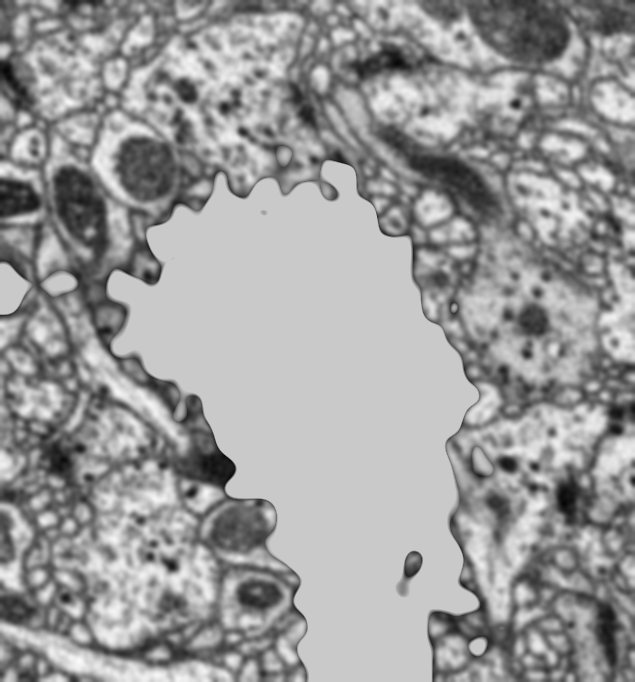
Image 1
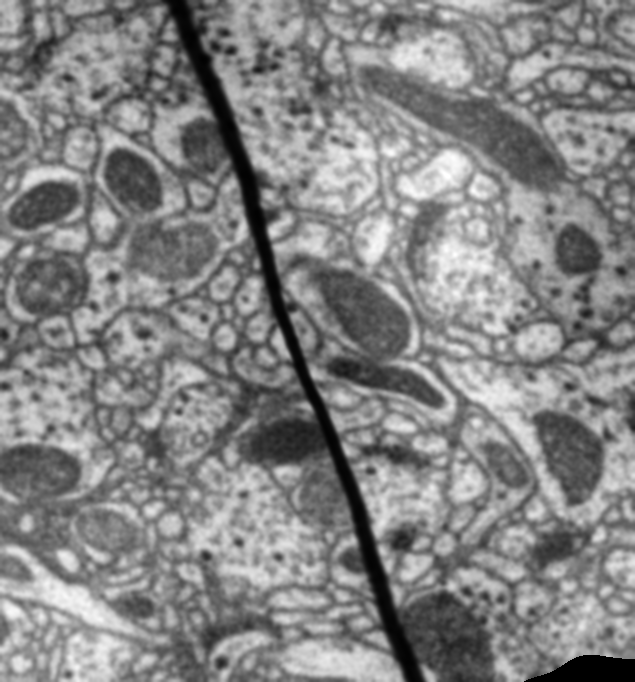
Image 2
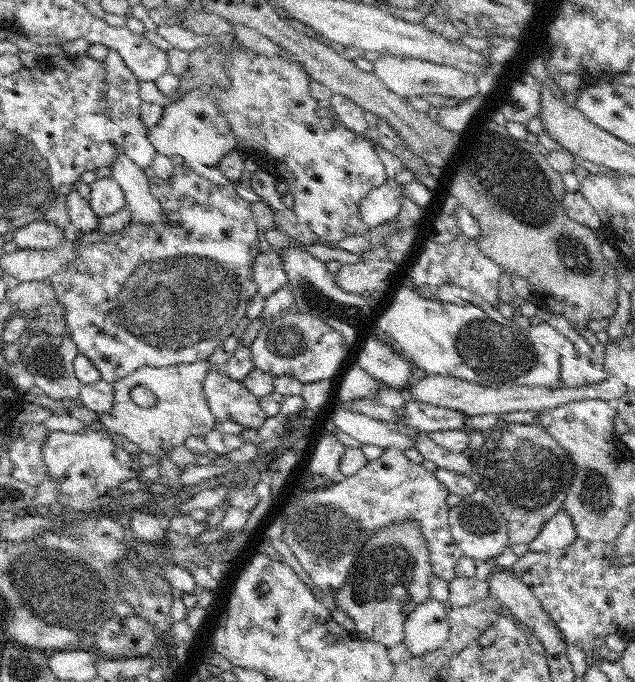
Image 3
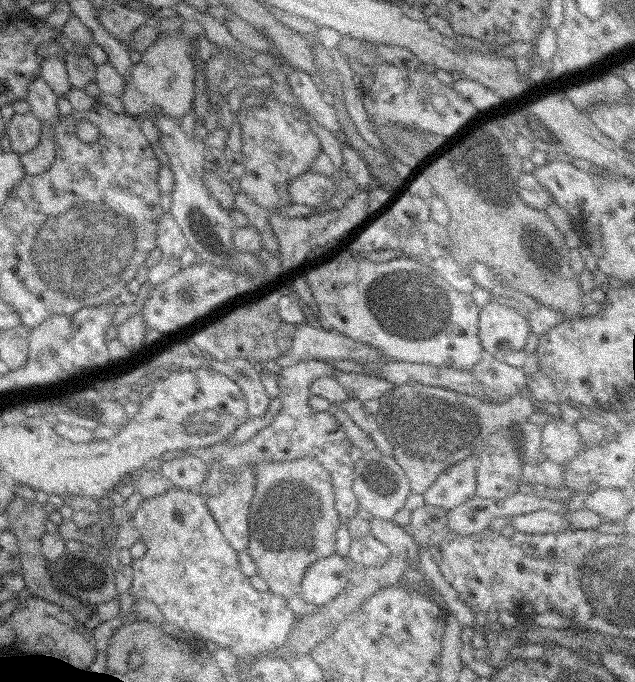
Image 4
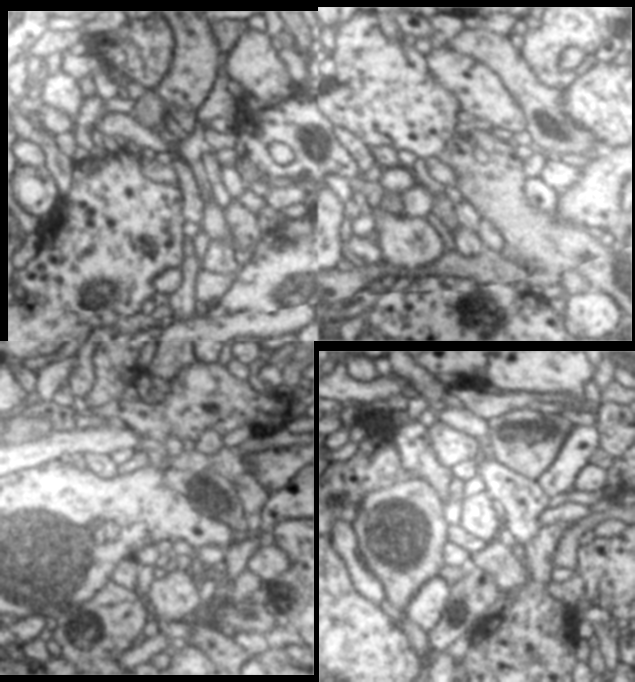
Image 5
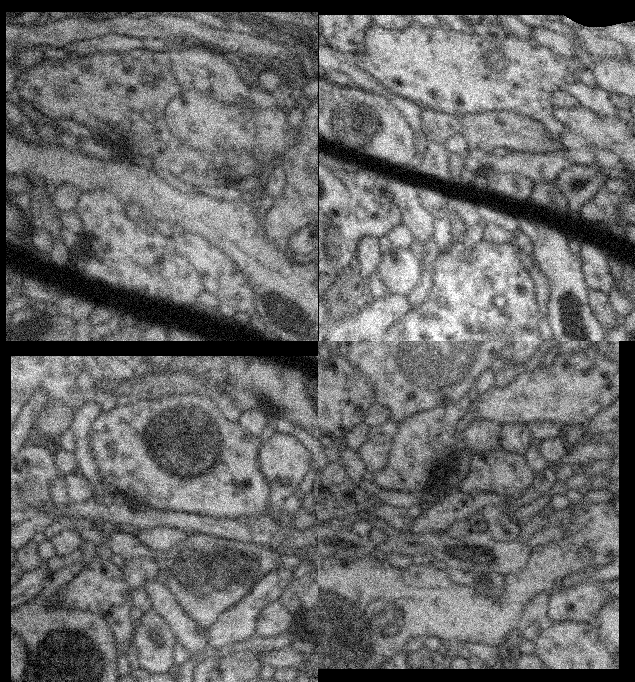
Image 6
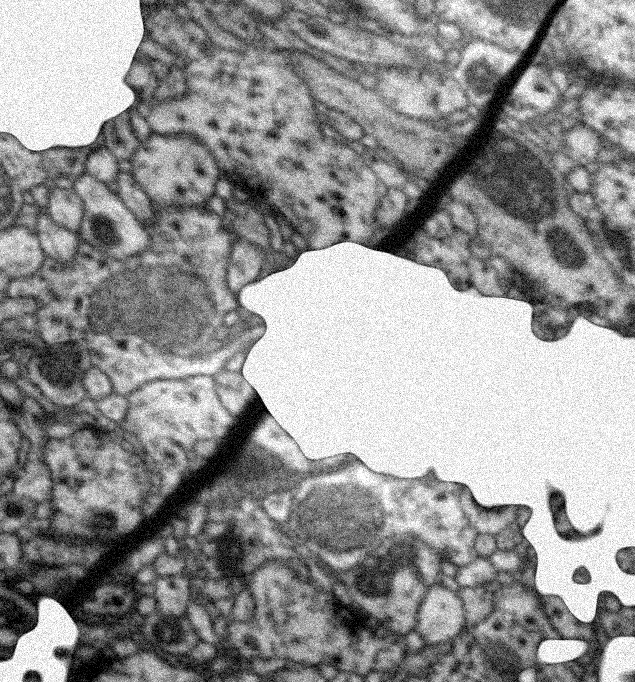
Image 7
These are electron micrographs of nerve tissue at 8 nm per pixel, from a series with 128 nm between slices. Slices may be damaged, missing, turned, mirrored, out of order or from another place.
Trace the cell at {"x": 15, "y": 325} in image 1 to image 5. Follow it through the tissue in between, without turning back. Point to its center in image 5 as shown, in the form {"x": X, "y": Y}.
{"x": 96, "y": 262}

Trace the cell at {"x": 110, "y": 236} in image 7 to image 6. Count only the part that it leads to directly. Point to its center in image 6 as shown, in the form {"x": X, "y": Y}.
{"x": 422, "y": 225}

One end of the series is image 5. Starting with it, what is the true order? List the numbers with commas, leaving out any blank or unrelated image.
5, 6, 4, 3, 7, 2, 1

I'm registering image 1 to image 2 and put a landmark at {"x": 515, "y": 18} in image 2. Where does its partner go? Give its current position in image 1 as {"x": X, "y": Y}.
{"x": 506, "y": 76}

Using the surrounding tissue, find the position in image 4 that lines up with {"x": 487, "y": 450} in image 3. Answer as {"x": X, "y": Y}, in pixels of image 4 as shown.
{"x": 387, "y": 402}

